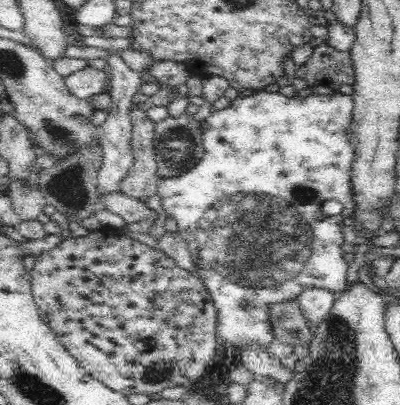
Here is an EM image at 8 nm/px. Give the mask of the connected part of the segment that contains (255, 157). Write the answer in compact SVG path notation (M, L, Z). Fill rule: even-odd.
M265 90L253 94L253 96L237 97L231 101L229 107L214 111L209 118L200 124L202 128L202 145L204 155L201 160L183 174L173 178L162 178L158 180L157 192L159 202L165 210L167 217L171 216L179 228L178 234L187 242L189 252L197 271L197 275L208 288L212 296L212 302L217 309L218 324L217 334L231 343L235 348L241 350L243 346L259 344L265 348L274 340L272 334L269 308L271 304L285 302L298 298L305 288L324 288L334 294L345 290L347 285L347 270L349 264L343 259L341 246L345 243L343 237L343 221L352 218L356 212L355 190L351 187L351 164L355 158L355 146L351 143L349 128L351 127L352 110L354 102L351 95L345 95L337 91L331 96L319 96L311 94L305 100L297 100L295 104L295 116L279 116L279 96L275 92ZM327 200L336 200L343 205L343 211L338 216L324 216L320 207Z

